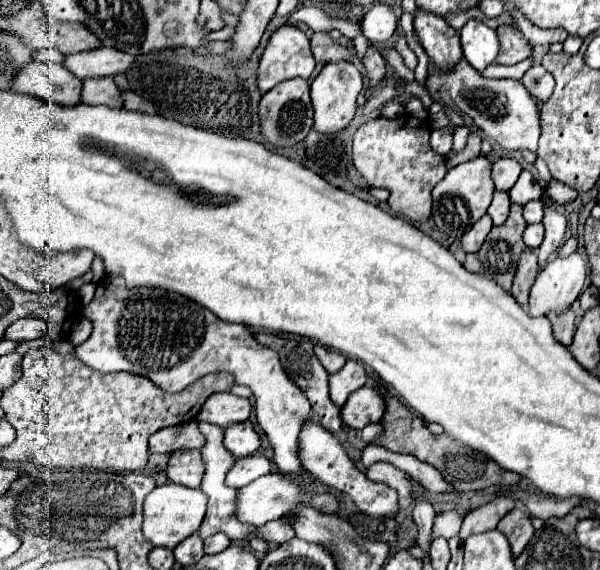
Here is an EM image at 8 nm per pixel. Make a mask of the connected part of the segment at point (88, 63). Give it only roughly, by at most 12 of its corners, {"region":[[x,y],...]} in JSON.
{"region":[[99,47],[65,57],[79,79],[127,73],[133,55]]}

